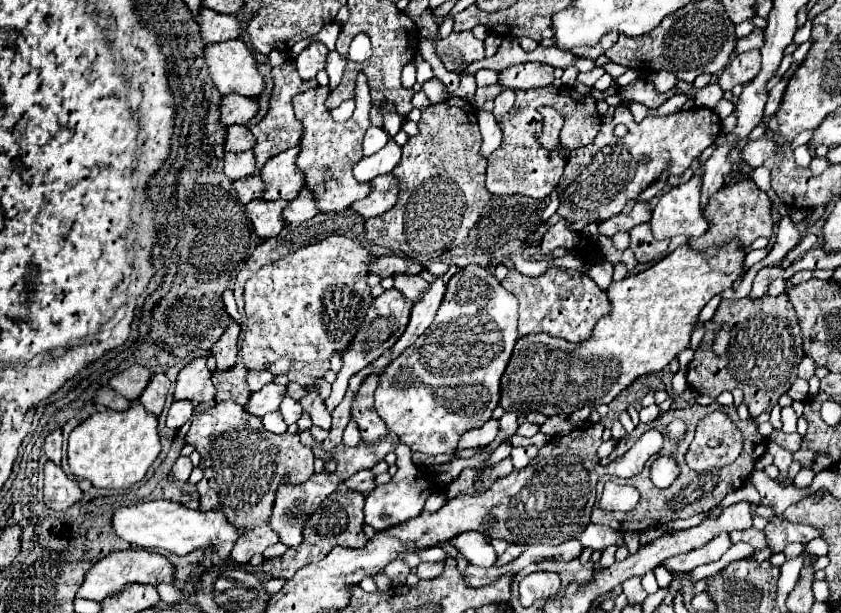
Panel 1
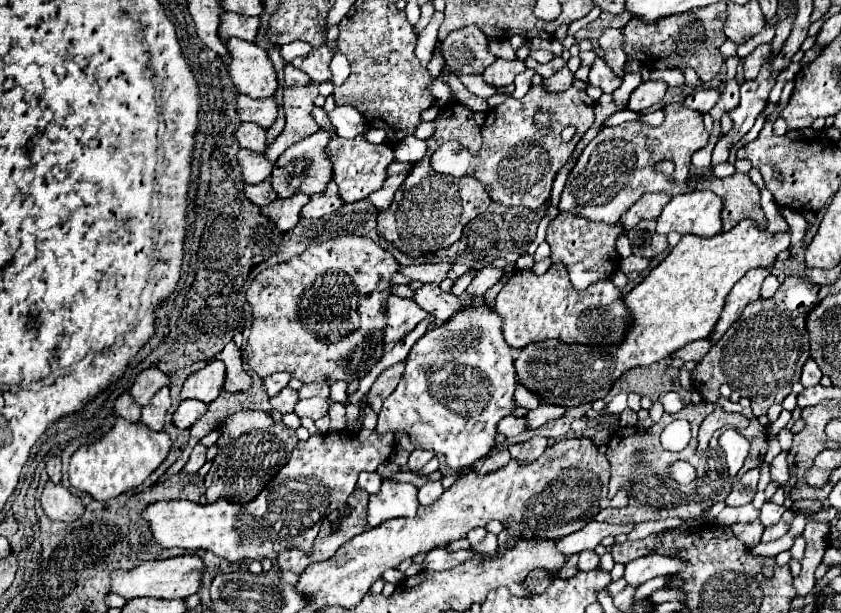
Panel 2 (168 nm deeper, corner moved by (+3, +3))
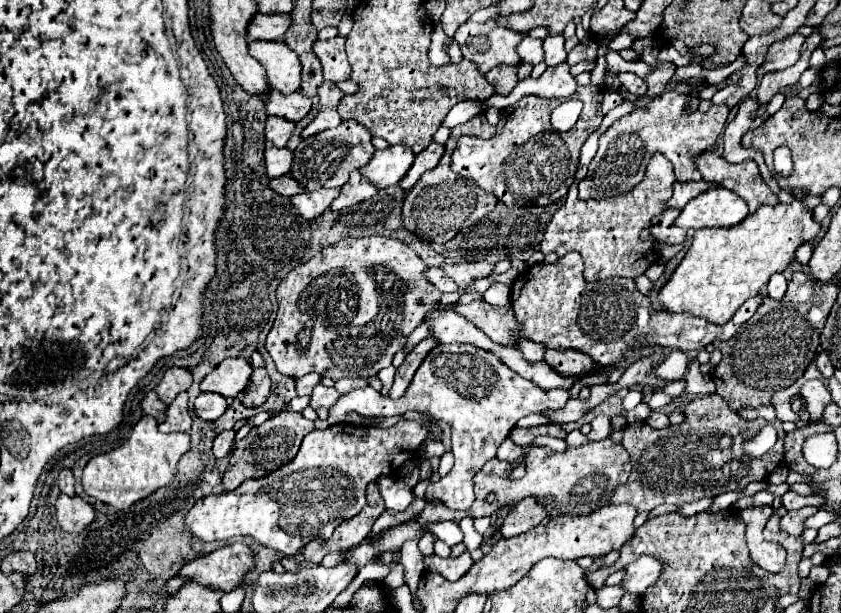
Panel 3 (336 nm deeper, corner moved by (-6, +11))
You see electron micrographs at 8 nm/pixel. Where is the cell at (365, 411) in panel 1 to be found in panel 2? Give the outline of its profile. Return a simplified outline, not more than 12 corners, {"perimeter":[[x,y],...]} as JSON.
{"perimeter":[[406,362],[384,370],[368,392],[368,402],[380,412],[382,402],[402,378]]}

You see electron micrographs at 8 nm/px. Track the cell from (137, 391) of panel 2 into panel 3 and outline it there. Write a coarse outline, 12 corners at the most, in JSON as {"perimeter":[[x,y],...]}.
{"perimeter":[[167,368],[155,392],[171,404],[175,396],[191,386],[191,372]]}

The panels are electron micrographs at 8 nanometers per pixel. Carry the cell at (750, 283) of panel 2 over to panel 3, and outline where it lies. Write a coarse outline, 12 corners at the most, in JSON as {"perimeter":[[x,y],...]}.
{"perimeter":[[579,252],[513,282],[525,338],[599,366],[653,346],[729,340],[723,324],[655,310],[631,278],[587,282]]}

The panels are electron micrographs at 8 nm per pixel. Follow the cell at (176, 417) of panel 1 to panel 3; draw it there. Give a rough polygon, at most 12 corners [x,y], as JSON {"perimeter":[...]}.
{"perimeter":[[199,394],[195,414],[217,420],[227,408],[219,394]]}

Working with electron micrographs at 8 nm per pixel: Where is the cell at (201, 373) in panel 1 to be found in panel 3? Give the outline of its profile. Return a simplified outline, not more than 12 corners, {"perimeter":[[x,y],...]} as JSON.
{"perimeter":[[227,358],[201,382],[201,392],[235,398],[247,386],[251,366]]}

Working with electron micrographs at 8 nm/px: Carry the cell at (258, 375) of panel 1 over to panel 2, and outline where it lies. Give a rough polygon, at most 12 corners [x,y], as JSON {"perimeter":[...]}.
{"perimeter":[[274,374],[264,378],[266,392],[276,396],[278,390],[286,388],[288,374]]}

